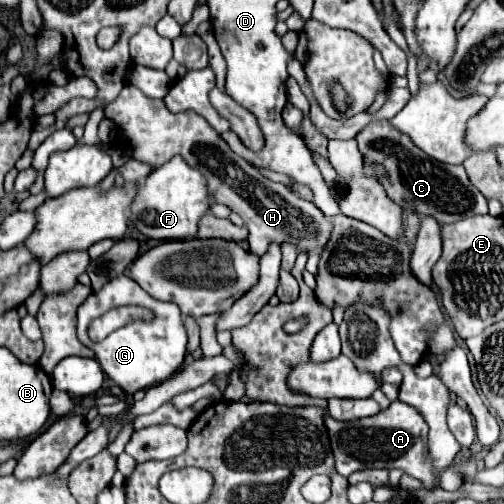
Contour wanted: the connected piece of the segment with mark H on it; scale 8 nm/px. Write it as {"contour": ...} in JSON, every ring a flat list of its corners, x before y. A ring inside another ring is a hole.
{"contour":[[132,84,122,88,118,100,114,100,104,114,122,130,118,132,118,138,132,144,136,160,156,168,178,154,192,168,198,168,208,180,210,196,242,216,250,232,250,252,262,256,268,250,268,240,308,240,308,252,326,246,326,240,330,238,330,222,324,214,312,202,302,200,284,184,270,182,248,160,234,154,220,134,202,120,202,116,194,112,174,114,166,108,164,100,148,98]]}

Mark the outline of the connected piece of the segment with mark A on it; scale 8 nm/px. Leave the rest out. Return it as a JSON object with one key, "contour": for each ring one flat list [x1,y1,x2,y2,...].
{"contour":[[396,400,386,410,370,418,362,418,354,422,338,422,328,416,324,422,330,434,330,444,340,476,348,478,352,472,358,472,364,466,388,468,388,470,402,468,408,476,420,480,424,488,440,486,440,476,434,472,430,454,426,452,426,440,428,440,426,420,422,420,422,414,410,408,410,404]]}

